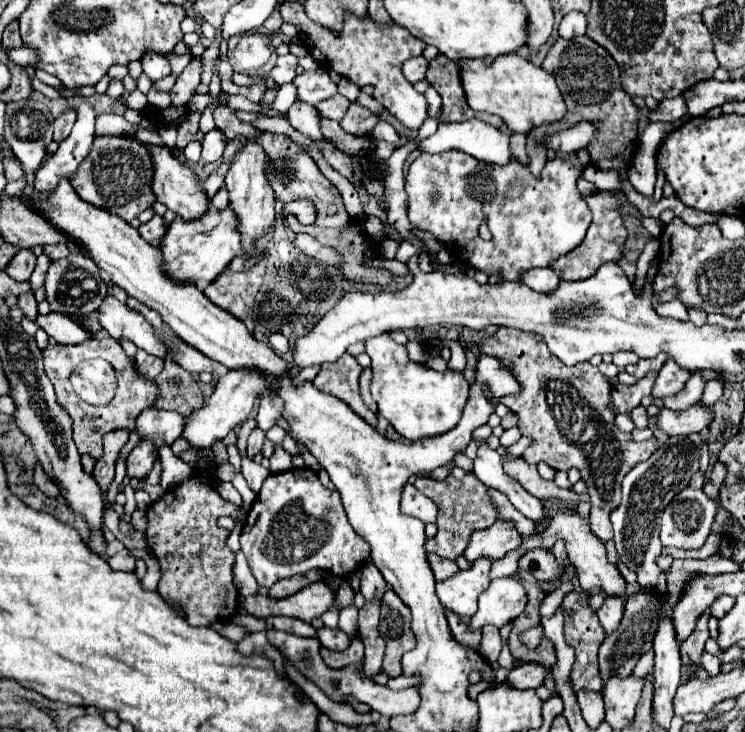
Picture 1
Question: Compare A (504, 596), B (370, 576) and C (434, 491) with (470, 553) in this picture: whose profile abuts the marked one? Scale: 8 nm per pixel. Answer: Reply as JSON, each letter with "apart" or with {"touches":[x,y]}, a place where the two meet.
{"A":"apart","B":"apart","C":{"touches":[477,530]}}

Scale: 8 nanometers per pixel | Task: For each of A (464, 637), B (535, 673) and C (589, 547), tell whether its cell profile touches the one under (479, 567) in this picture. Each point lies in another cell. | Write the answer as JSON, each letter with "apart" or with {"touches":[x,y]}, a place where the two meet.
{"A":{"touches":[457,613]},"B":"apart","C":{"touches":[490,571]}}

